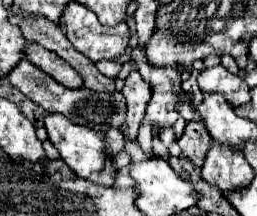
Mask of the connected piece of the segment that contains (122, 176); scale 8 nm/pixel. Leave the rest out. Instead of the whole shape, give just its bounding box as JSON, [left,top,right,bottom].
[113,165,136,188]

